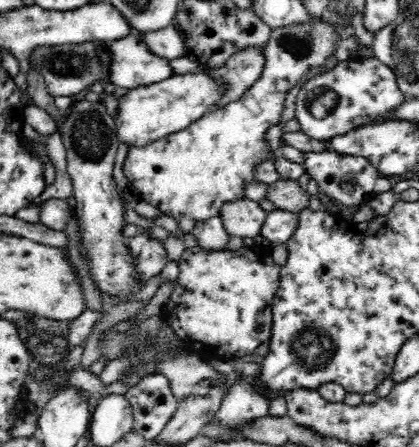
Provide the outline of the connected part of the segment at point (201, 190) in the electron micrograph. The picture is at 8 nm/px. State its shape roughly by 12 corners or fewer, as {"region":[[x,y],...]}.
{"region":[[276,28],[238,100],[129,148],[137,200],[190,235],[243,198],[288,91],[341,41]]}

